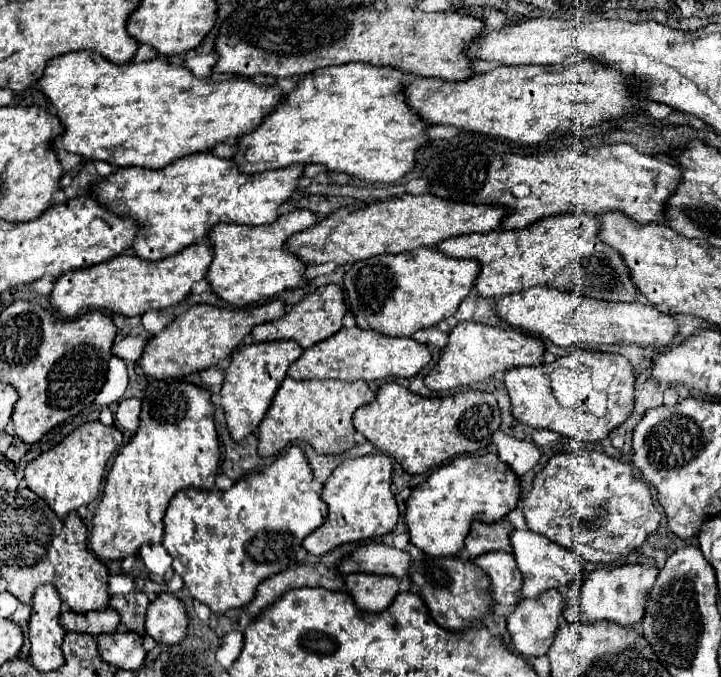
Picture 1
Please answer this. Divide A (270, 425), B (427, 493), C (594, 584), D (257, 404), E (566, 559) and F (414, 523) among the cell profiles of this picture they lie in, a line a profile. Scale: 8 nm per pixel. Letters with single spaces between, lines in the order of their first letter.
A
B F
C
D
E

